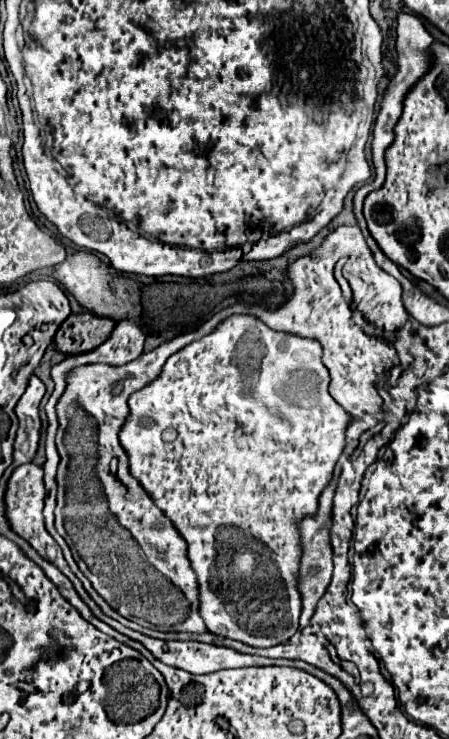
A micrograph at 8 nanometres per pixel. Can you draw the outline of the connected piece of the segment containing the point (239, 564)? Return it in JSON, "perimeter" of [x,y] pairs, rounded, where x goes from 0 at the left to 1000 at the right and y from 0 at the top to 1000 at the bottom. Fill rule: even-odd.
{"perimeter":[[[519,425],[497,433],[465,455],[452,455],[448,460],[425,463],[421,468],[376,482],[359,506],[332,517],[327,525],[305,528],[287,539],[287,563],[265,582],[265,598],[287,620],[292,644],[301,644],[345,685],[385,706],[390,717],[416,733],[416,755],[443,790],[443,831],[470,858],[532,866],[572,877],[599,877],[644,866],[661,855],[670,834],[670,801],[661,796],[664,773],[670,769],[670,704],[706,696],[710,671],[742,647],[742,633],[773,601],[768,585],[786,568],[733,533],[737,509],[728,495],[719,495],[715,482],[719,468],[702,457],[604,447],[563,425]]]}

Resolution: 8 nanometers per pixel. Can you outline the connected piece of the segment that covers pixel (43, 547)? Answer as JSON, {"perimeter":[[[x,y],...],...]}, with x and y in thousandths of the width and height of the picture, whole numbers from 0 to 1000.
{"perimeter":[[[65,625],[65,628],[51,628],[42,633],[33,633],[20,655],[16,655],[16,666],[11,666],[11,682],[16,682],[16,701],[20,701],[20,709],[24,714],[47,725],[56,728],[60,733],[69,733],[69,739],[87,747],[87,752],[105,755],[109,760],[118,760],[167,793],[171,804],[176,806],[198,806],[180,790],[180,785],[154,771],[140,750],[136,750],[136,742],[127,739],[127,733],[109,725],[109,720],[100,717],[100,709],[96,709],[96,674],[100,674],[100,658],[96,658],[96,633]]]}

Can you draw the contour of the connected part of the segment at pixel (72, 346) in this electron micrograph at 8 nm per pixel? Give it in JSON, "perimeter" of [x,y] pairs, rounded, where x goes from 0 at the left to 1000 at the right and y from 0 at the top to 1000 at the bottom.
{"perimeter":[[[158,425],[158,433],[145,433],[122,455],[122,465],[145,479],[176,479],[216,471],[229,465],[256,436],[212,425]]]}

